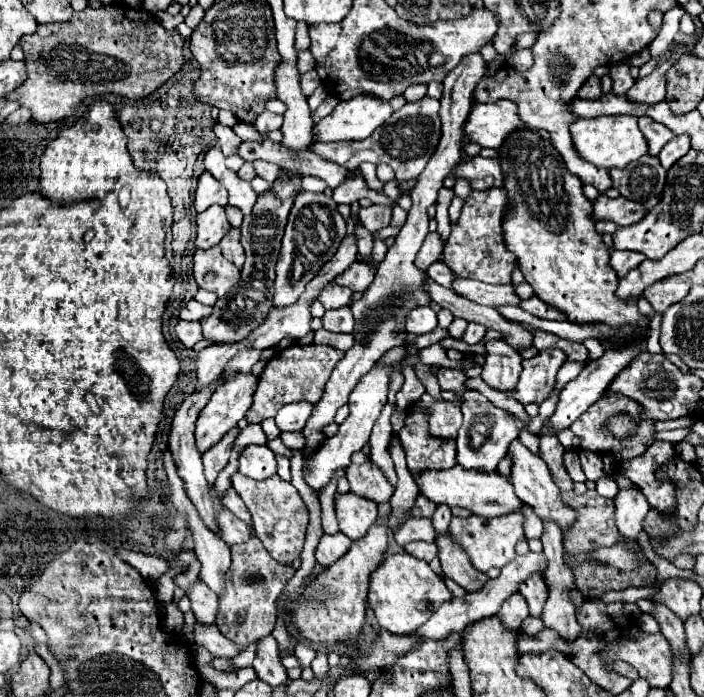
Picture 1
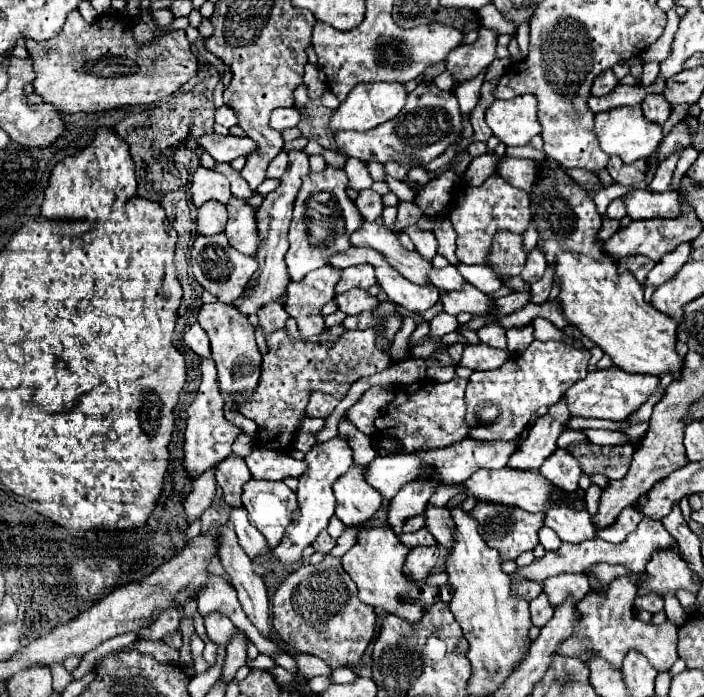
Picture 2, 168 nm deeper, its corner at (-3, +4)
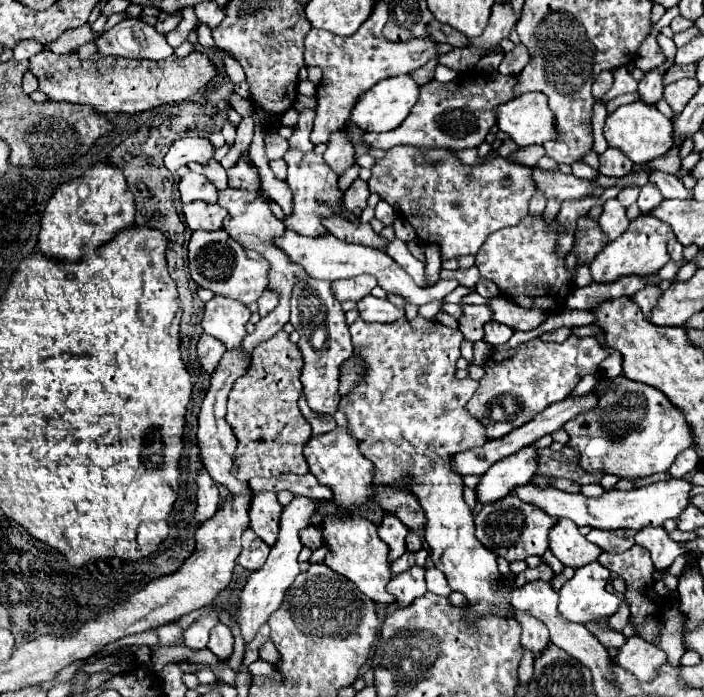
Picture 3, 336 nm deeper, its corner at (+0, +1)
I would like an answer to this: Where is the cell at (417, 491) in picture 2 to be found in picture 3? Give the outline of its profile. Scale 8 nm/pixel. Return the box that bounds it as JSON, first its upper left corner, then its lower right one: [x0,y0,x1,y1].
[379,513,409,561]

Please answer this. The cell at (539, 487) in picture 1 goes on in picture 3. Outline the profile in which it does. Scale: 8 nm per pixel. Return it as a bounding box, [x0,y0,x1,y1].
[549,519,601,569]

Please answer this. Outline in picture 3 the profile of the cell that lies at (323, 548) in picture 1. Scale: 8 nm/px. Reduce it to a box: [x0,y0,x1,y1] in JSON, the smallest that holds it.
[301,527,323,549]

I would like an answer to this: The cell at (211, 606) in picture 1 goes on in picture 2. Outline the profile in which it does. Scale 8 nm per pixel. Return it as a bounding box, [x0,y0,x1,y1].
[204,614,236,646]

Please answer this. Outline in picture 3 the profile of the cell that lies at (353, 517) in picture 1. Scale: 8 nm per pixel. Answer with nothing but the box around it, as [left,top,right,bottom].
[305,429,373,513]

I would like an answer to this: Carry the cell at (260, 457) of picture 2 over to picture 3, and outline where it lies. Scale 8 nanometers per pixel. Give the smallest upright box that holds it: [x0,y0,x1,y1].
[249,473,333,501]

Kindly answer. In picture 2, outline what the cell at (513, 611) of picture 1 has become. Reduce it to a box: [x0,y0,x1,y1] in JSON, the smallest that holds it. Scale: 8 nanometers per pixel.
[512,580,542,600]

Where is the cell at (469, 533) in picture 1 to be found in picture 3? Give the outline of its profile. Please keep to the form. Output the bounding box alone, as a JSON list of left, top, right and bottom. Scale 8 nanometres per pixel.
[475,495,555,563]

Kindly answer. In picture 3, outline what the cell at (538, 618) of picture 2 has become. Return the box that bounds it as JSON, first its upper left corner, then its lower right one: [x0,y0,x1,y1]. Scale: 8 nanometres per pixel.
[515,613,549,655]

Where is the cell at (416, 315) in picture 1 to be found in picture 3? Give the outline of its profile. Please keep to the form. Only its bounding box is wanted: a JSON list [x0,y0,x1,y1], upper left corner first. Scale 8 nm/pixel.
[275,231,459,305]

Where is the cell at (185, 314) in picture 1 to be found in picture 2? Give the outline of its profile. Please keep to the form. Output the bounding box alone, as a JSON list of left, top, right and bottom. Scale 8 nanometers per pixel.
[198,302,262,394]

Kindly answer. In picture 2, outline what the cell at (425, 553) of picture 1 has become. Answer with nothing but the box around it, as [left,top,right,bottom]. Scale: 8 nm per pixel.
[404,546,438,582]

